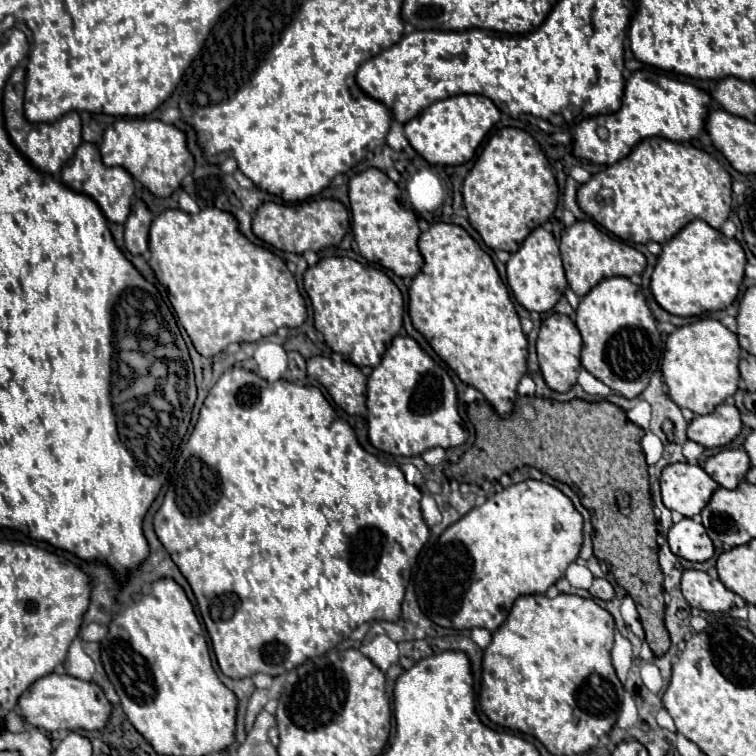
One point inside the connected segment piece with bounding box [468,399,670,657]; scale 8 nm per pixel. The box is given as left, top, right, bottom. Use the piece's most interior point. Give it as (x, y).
(554, 443)

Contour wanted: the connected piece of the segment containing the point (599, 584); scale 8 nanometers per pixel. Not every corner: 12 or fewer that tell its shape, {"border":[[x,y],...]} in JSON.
{"border":[[594,579],[588,593],[594,599],[610,601],[614,589],[606,579]]}

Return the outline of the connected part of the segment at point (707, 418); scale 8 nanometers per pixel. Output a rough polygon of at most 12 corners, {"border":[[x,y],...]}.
{"border":[[720,403],[688,423],[688,439],[708,449],[740,431],[740,411]]}

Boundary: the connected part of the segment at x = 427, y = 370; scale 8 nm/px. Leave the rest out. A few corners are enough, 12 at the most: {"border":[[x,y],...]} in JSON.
{"border":[[412,337],[366,385],[368,439],[390,455],[458,447],[456,387]]}

